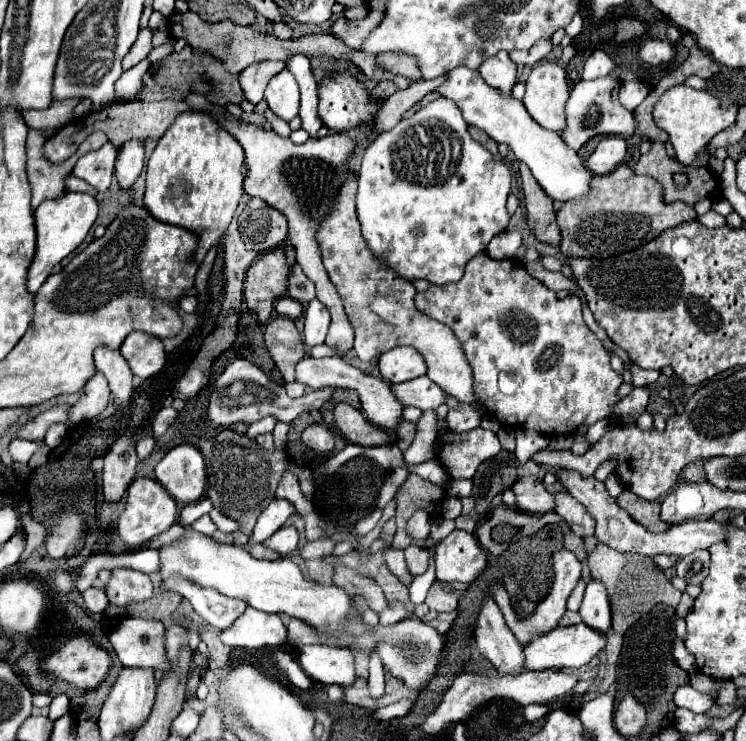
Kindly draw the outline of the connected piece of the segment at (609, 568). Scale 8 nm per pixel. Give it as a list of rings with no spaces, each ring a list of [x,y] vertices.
[[[600,544],[588,554],[588,568],[594,580],[600,580],[610,598],[612,608],[612,628],[616,634],[624,634],[640,616],[648,614],[656,604],[666,604],[676,608],[682,592],[676,590],[666,574],[652,562],[652,558],[642,554],[624,554],[606,544]]]

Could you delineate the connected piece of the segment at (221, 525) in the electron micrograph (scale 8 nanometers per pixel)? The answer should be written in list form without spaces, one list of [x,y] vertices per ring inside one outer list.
[[[212,510],[210,518],[218,526],[218,530],[222,530],[222,532],[236,532],[236,530],[240,530],[240,524],[236,520],[224,516],[220,510]]]

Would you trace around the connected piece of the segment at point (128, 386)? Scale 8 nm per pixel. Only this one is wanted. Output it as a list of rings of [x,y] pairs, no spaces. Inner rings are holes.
[[[98,346],[94,350],[94,366],[106,376],[110,390],[116,396],[116,406],[120,412],[124,412],[132,396],[132,372],[128,368],[128,362],[120,352],[110,350],[108,346]]]

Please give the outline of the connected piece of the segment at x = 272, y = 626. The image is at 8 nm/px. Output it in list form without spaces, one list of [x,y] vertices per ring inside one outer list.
[[[247,606],[232,628],[226,628],[220,634],[220,640],[228,646],[242,646],[248,650],[280,646],[286,642],[286,626],[278,614],[266,614]]]

